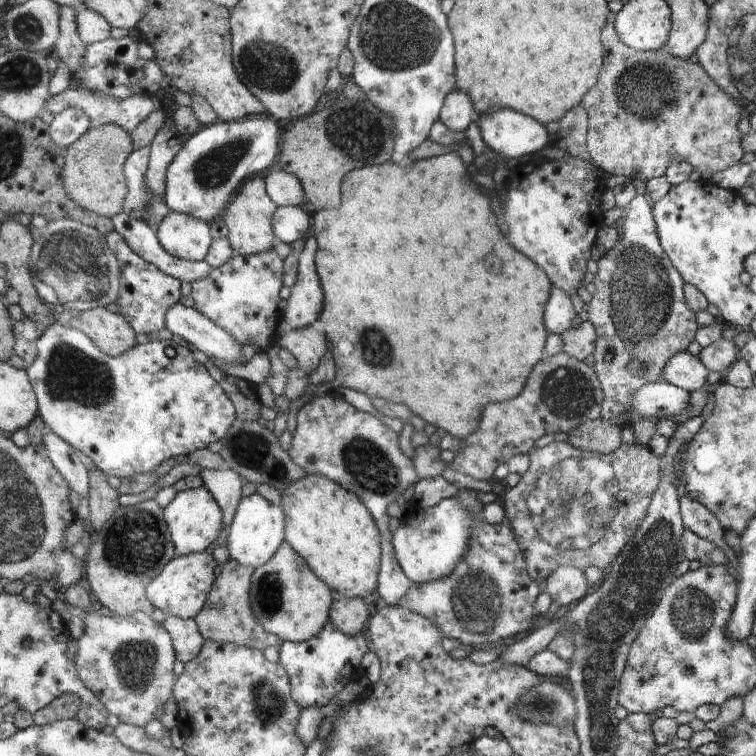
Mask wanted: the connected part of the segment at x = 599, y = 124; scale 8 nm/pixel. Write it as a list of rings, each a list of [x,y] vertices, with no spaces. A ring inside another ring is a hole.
[[[612,22],[604,26],[603,43],[604,50],[607,51],[607,58],[604,61],[603,69],[599,72],[600,86],[595,86],[582,101],[582,106],[586,108],[587,114],[590,116],[587,150],[591,154],[590,162],[596,170],[599,170],[604,176],[626,176],[626,178],[648,181],[665,175],[671,163],[675,161],[676,156],[680,156],[682,160],[686,160],[692,166],[694,172],[698,172],[700,180],[710,180],[720,170],[726,170],[739,162],[744,156],[744,152],[742,152],[743,146],[740,146],[740,130],[738,130],[740,108],[738,108],[736,102],[732,104],[732,96],[723,87],[720,87],[720,84],[717,84],[711,75],[704,72],[704,70],[700,72],[700,66],[696,64],[696,60],[684,60],[668,54],[663,49],[658,49],[657,51],[634,50],[622,41],[619,33],[615,30],[615,24]]]

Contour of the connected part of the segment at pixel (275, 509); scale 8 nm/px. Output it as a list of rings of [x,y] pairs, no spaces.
[[[252,494],[243,497],[228,528],[227,547],[230,551],[230,559],[255,570],[271,561],[283,543],[284,512],[282,508],[274,503],[270,506],[270,502],[262,495]]]

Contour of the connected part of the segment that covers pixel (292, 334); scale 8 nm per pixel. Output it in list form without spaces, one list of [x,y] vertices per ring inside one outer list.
[[[312,326],[288,330],[279,344],[294,356],[294,360],[298,360],[299,368],[308,373],[322,364],[324,354],[330,349],[326,348],[326,338]]]

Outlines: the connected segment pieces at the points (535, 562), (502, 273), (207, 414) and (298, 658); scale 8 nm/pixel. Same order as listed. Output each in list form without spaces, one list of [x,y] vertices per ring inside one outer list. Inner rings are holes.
[[[554,441],[550,444],[542,447],[534,447],[528,454],[530,460],[530,466],[526,473],[522,475],[522,480],[518,481],[514,487],[506,487],[506,490],[502,494],[504,497],[504,511],[505,521],[511,529],[515,531],[516,538],[519,541],[519,545],[523,549],[523,554],[526,557],[527,572],[534,579],[536,583],[540,583],[543,580],[551,576],[552,573],[559,566],[569,565],[578,568],[578,570],[586,571],[592,566],[597,567],[599,570],[607,571],[608,568],[614,563],[614,560],[618,558],[618,554],[622,552],[622,549],[632,536],[636,532],[642,519],[646,516],[646,510],[650,508],[651,498],[655,494],[655,490],[658,489],[660,482],[660,464],[661,457],[654,455],[649,446],[642,446],[640,443],[634,444],[634,446],[628,446],[628,444],[620,445],[618,450],[614,453],[610,453],[607,457],[601,457],[598,454],[585,454],[580,449],[574,448],[569,442]]]
[[[448,152],[438,158],[410,162],[410,166],[386,162],[382,166],[368,166],[368,168],[352,170],[352,174],[348,174],[348,178],[343,179],[343,197],[340,208],[321,209],[314,213],[315,222],[312,224],[312,235],[314,238],[320,238],[320,254],[316,254],[316,262],[320,262],[320,278],[324,278],[323,294],[328,294],[328,306],[323,306],[324,318],[320,318],[320,322],[326,326],[325,334],[328,336],[328,342],[332,343],[331,350],[337,372],[330,384],[308,386],[304,394],[310,392],[310,396],[317,397],[331,389],[338,390],[344,387],[364,393],[370,399],[377,397],[386,400],[386,402],[388,400],[402,402],[406,406],[410,406],[414,415],[418,414],[422,420],[434,424],[437,428],[444,428],[450,436],[463,439],[471,437],[478,428],[483,409],[490,405],[488,402],[506,402],[519,397],[526,388],[526,380],[528,380],[534,364],[542,361],[544,342],[548,338],[546,328],[544,328],[544,304],[548,302],[550,282],[548,282],[548,275],[537,264],[534,264],[532,259],[526,258],[524,254],[520,254],[518,250],[514,250],[506,242],[504,234],[500,232],[500,228],[496,224],[488,196],[482,194],[472,184],[468,174],[464,174],[462,162],[452,162],[452,164],[442,162],[440,164],[438,160],[462,160],[462,158],[456,152]],[[490,322],[498,324],[498,328],[500,328],[498,334],[492,334],[488,330]]]
[[[57,322],[54,326],[48,328],[40,341],[38,342],[38,358],[36,363],[28,367],[26,370],[35,384],[35,390],[39,399],[40,415],[45,419],[48,427],[53,433],[64,438],[71,446],[79,449],[84,455],[92,459],[96,466],[101,469],[109,477],[118,478],[142,478],[148,474],[154,473],[156,468],[160,470],[162,462],[170,461],[172,458],[184,456],[194,453],[198,450],[208,449],[208,444],[218,442],[220,438],[224,439],[230,432],[231,427],[235,424],[236,412],[234,412],[234,404],[229,400],[228,396],[223,392],[223,388],[211,376],[206,365],[200,364],[196,360],[196,356],[192,354],[193,349],[189,346],[182,346],[176,340],[158,341],[153,339],[148,344],[140,344],[135,349],[130,350],[127,354],[118,357],[106,356],[100,346],[93,342],[88,334],[84,334],[82,330],[76,328],[68,328]]]
[[[332,622],[324,626],[323,632],[311,641],[302,643],[283,642],[280,646],[280,665],[287,672],[291,684],[291,698],[300,706],[306,708],[321,708],[336,696],[347,684],[366,676],[361,661],[369,652],[366,640],[362,634],[346,636]]]

